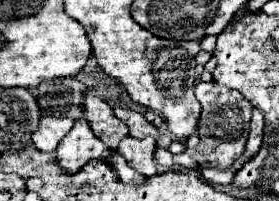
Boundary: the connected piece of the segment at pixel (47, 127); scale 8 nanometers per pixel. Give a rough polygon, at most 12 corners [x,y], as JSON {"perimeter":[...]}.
{"perimeter":[[43,116],[33,144],[53,152],[73,128],[69,118]]}

